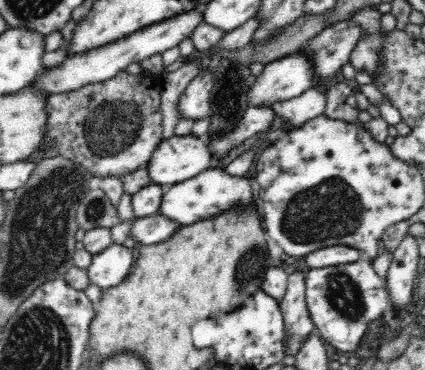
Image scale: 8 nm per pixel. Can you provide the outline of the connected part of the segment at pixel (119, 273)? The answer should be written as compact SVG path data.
M112 244L92 257L91 264L86 268L89 284L97 286L101 292L107 292L108 288L116 287L129 274L131 266L133 266L131 251L123 245Z

